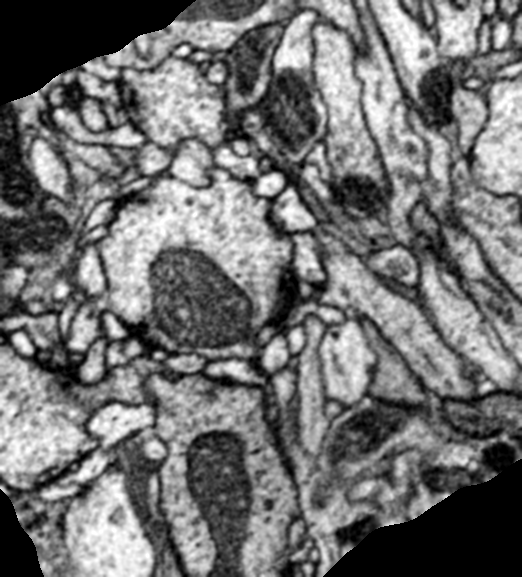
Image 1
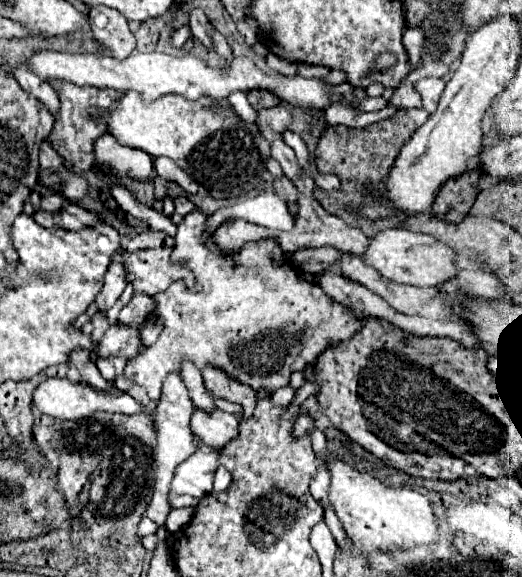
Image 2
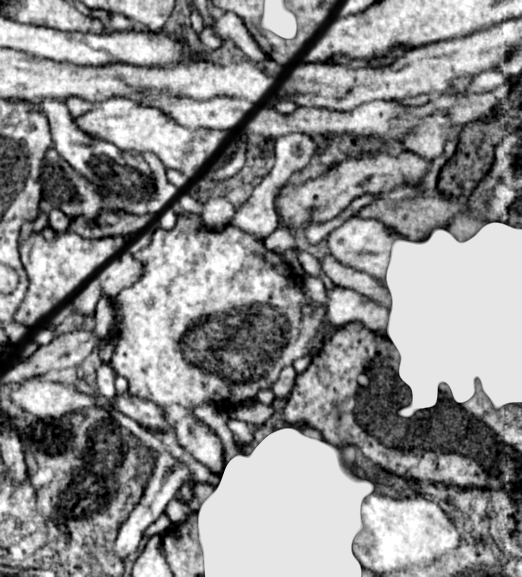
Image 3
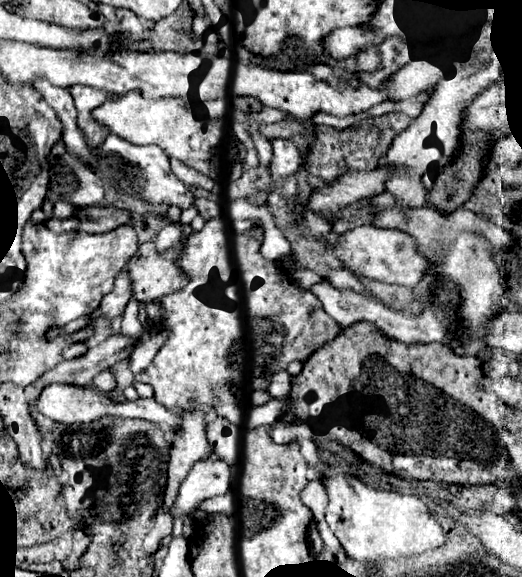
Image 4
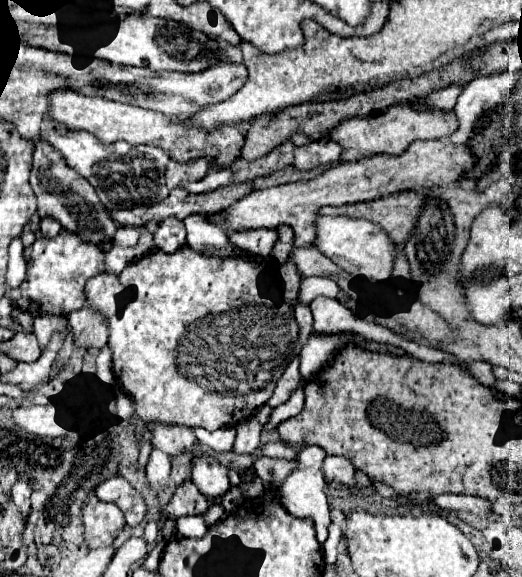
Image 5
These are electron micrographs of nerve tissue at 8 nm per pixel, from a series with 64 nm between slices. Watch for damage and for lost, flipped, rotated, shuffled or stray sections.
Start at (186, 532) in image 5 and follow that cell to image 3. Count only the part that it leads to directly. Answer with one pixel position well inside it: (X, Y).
(177, 512)

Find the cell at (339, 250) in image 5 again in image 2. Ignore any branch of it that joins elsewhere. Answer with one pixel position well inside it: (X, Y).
(401, 256)

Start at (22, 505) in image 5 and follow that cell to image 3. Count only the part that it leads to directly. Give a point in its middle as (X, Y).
(9, 441)

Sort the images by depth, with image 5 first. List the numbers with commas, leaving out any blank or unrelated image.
5, 1, 3, 4, 2

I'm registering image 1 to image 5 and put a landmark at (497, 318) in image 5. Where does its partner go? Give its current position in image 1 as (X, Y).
(351, 508)

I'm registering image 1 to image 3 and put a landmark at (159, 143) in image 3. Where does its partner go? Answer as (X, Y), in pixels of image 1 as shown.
(340, 114)

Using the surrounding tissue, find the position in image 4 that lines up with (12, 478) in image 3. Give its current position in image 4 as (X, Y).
(30, 486)

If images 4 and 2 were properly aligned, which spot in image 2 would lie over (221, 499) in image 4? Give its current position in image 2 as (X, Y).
(202, 498)

